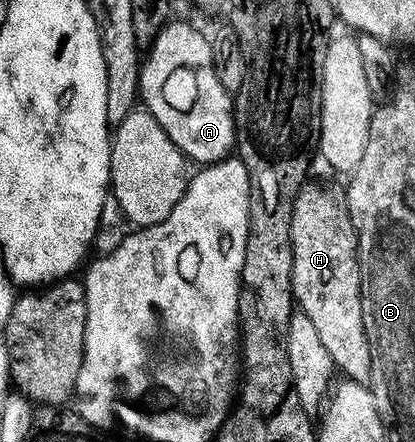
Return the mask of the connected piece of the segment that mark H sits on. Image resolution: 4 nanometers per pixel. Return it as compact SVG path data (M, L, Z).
M308 181L297 192L291 221L291 247L293 248L293 276L291 292L298 309L313 320L325 349L335 362L340 375L354 382L366 383L371 377L369 344L365 336L365 324L361 316L361 280L359 279L359 237L353 228L353 220L347 207L347 192L340 186L318 186Z

